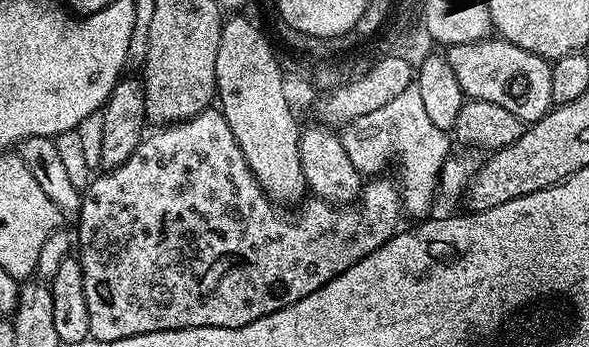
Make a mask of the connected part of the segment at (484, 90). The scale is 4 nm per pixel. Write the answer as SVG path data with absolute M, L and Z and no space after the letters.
M500 36L450 46L447 59L466 99L478 98L499 104L499 108L507 108L507 112L519 116L526 124L538 122L554 105L550 59L535 56L535 52L527 52L527 48L519 48Z

